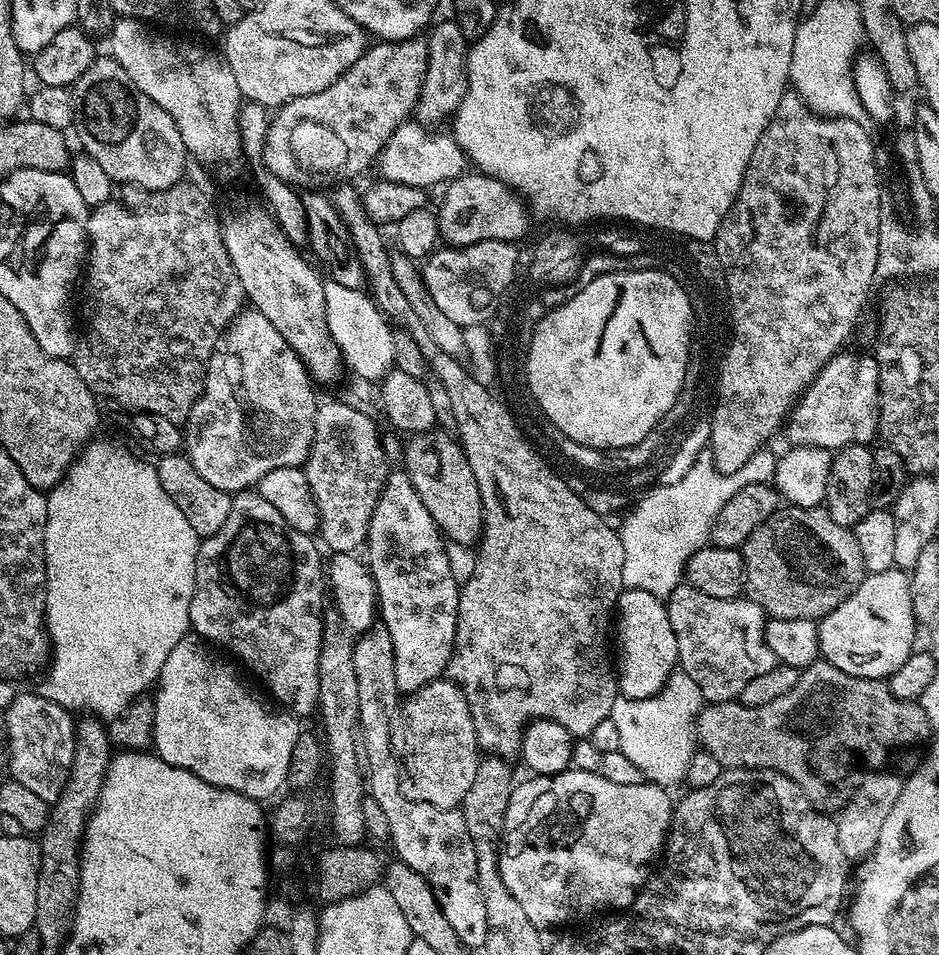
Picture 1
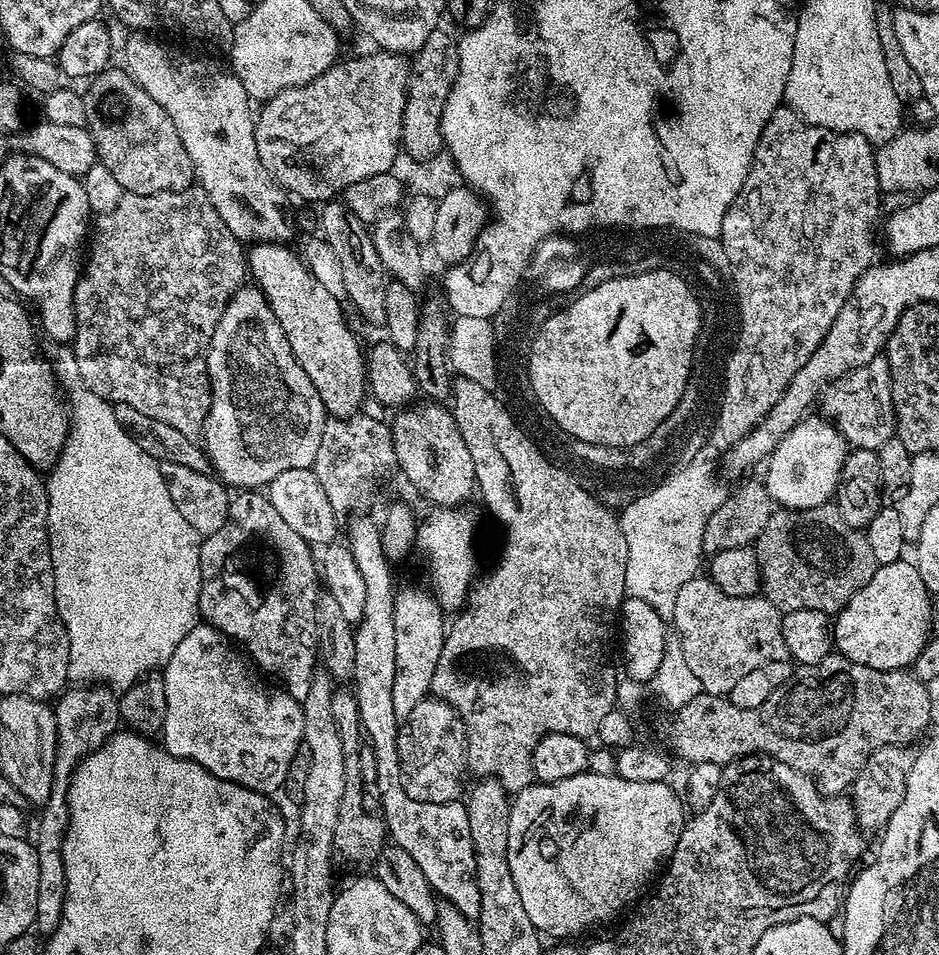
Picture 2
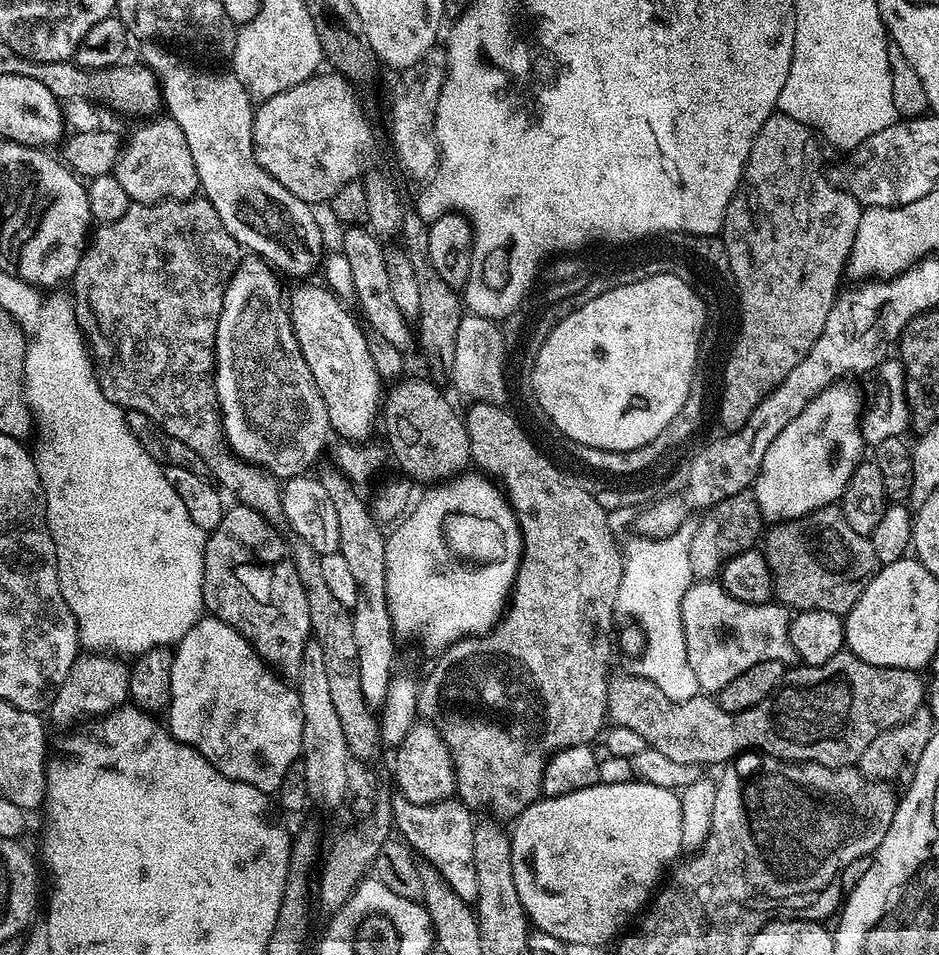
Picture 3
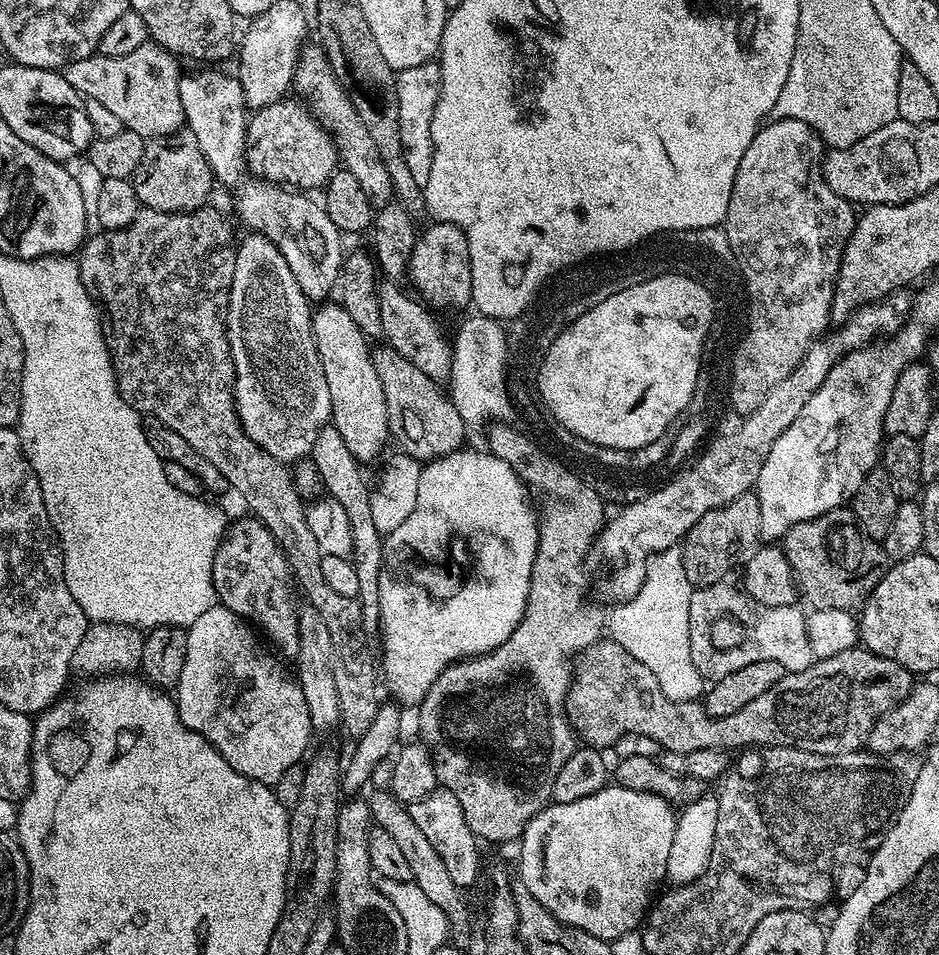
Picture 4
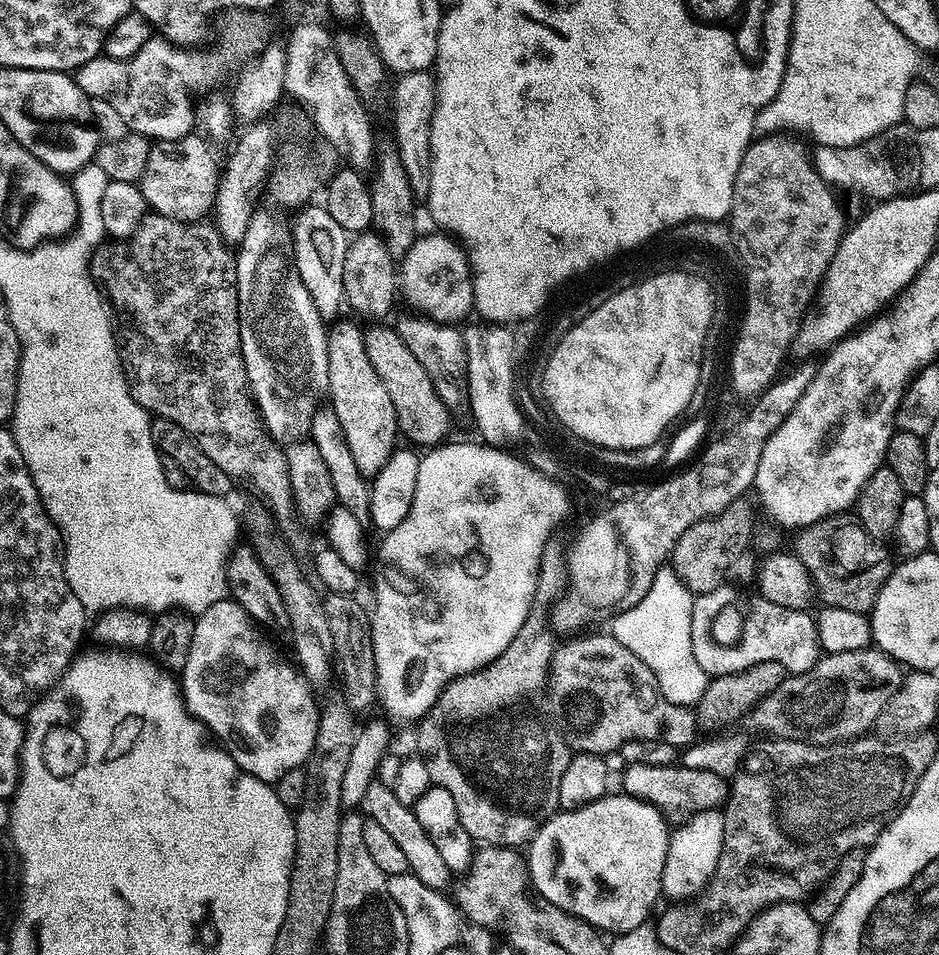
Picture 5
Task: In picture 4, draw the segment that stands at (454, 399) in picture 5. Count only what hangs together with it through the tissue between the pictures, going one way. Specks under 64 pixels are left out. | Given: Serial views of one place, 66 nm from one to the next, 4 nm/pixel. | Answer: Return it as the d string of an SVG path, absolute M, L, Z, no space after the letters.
M385 279L379 285L380 298L380 330L387 345L396 352L402 354L422 374L426 374L431 380L444 382L452 375L452 347L449 337L444 337L442 329L437 328L433 313L419 299L407 296L400 289L401 285L395 280Z

